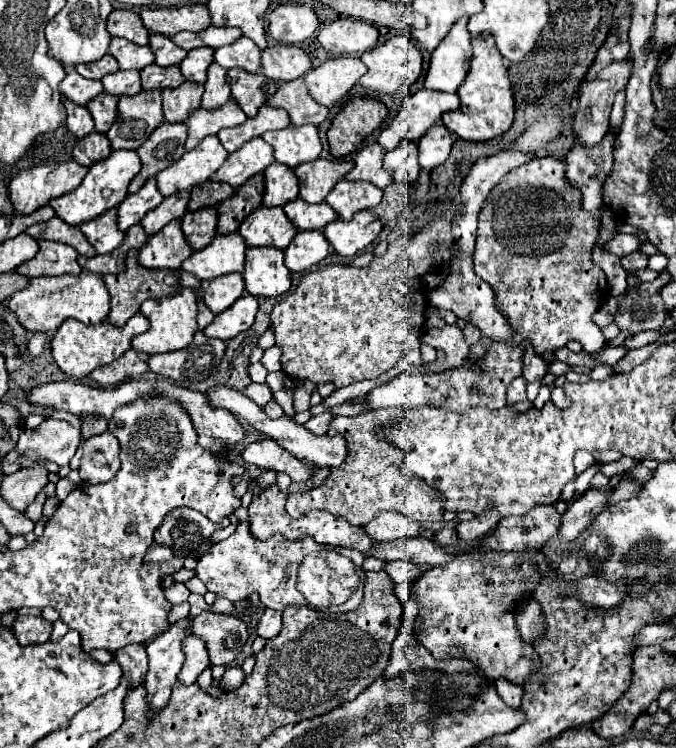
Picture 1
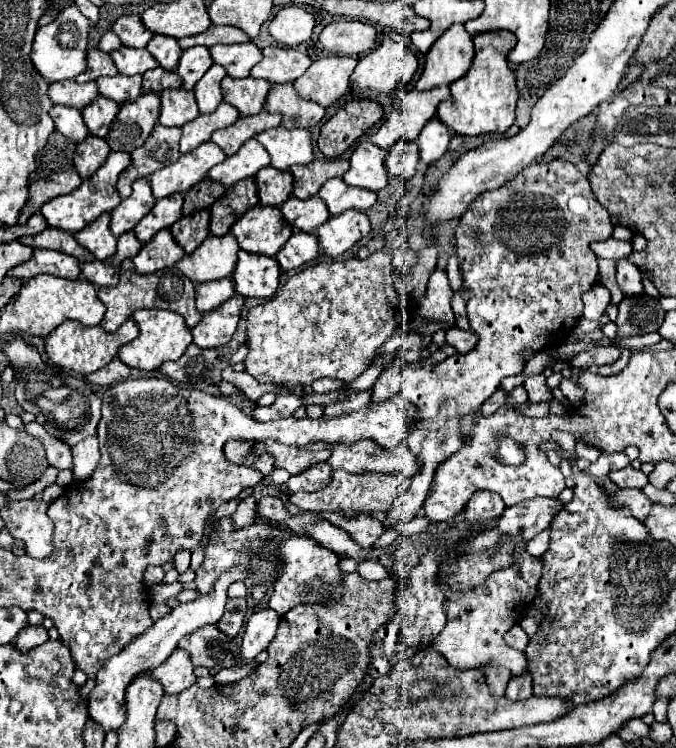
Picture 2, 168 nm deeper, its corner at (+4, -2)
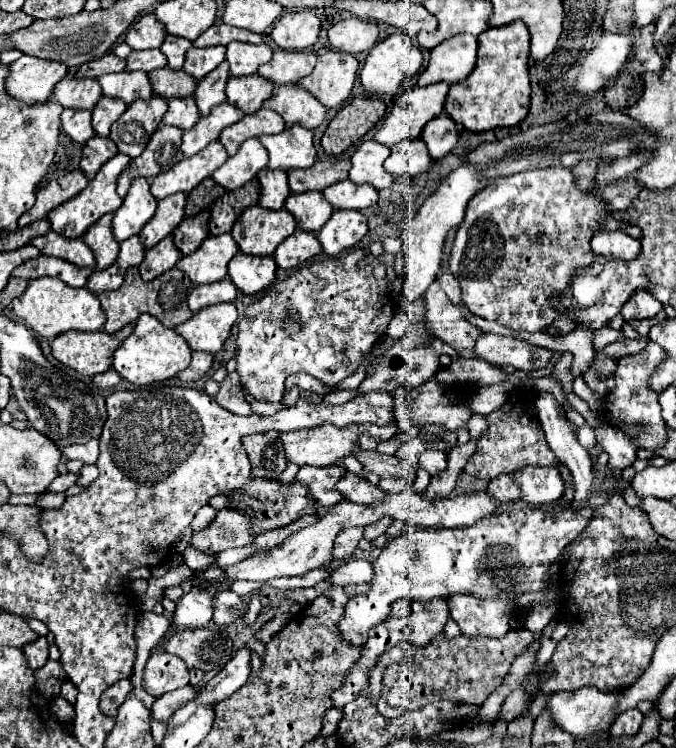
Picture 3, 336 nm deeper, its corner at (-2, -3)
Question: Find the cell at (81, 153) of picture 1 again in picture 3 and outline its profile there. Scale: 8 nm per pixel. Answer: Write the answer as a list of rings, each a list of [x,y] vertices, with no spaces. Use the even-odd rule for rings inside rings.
[[[93,136],[91,140],[87,140],[87,144],[83,146],[83,158],[81,158],[81,170],[85,172],[85,176],[89,180],[95,178],[95,174],[99,172],[99,168],[117,154],[117,146],[111,138],[101,138],[101,136]]]

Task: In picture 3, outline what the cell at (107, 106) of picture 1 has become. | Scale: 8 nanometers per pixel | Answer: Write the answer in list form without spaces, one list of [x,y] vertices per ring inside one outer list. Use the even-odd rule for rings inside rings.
[[[101,96],[101,100],[93,108],[93,130],[97,136],[109,136],[111,124],[127,110],[127,104],[109,96]]]

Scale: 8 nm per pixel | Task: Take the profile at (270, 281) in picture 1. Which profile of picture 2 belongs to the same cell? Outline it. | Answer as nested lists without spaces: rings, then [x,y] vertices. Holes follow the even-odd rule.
[[[239,251],[239,261],[231,279],[239,295],[267,299],[277,291],[279,273],[279,263],[275,259]]]

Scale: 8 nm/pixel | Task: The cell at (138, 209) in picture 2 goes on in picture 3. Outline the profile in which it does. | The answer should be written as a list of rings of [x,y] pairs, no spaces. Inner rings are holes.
[[[135,178],[121,208],[113,216],[113,234],[117,242],[139,234],[139,230],[145,226],[145,222],[151,220],[155,210],[157,200],[149,192],[147,178]]]

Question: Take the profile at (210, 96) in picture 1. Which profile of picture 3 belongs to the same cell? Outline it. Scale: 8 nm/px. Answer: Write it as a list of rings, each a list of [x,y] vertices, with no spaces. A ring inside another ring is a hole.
[[[221,62],[213,72],[209,72],[195,90],[195,102],[201,110],[201,116],[207,116],[213,106],[225,102],[225,84],[229,80],[229,66]]]

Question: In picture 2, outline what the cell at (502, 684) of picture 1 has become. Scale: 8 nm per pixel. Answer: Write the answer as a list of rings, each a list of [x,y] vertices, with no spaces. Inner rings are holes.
[[[523,671],[521,675],[513,675],[509,685],[507,685],[507,691],[505,691],[505,697],[511,701],[519,701],[519,699],[527,699],[533,695],[533,689],[531,689],[531,677],[529,677],[529,671]]]

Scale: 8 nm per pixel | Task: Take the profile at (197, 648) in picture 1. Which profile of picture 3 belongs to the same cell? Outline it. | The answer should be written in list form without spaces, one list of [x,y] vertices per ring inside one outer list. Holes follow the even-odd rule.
[[[167,652],[153,654],[145,666],[143,674],[143,688],[151,696],[163,696],[177,688],[189,684],[189,670],[183,666],[181,658],[175,658]]]

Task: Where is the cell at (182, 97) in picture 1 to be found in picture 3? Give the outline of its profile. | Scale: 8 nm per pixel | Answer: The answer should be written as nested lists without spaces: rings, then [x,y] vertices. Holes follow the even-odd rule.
[[[189,96],[189,98],[171,98],[169,100],[169,110],[163,118],[163,124],[187,130],[187,128],[195,126],[195,122],[199,118],[201,118],[201,114],[199,114],[199,108],[197,108],[193,96]]]

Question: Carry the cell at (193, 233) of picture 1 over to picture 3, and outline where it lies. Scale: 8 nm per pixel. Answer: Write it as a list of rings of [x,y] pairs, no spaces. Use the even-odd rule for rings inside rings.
[[[203,210],[197,216],[185,218],[181,222],[181,226],[177,226],[173,230],[173,240],[175,246],[183,252],[183,254],[191,254],[195,252],[201,242],[209,236],[209,212]]]

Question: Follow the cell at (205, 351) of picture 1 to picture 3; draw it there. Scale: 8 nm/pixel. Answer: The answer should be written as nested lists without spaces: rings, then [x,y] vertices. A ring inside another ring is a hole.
[[[193,352],[191,364],[183,372],[179,372],[177,376],[183,382],[195,382],[195,380],[203,378],[211,370],[211,366],[213,366],[213,354],[209,354],[209,352]]]

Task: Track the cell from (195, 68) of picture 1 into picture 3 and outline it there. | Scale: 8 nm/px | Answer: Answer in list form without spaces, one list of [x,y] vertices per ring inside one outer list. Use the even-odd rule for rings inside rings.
[[[209,46],[209,48],[191,48],[185,58],[183,70],[191,74],[195,80],[201,80],[211,70],[215,70],[225,60],[225,46]]]

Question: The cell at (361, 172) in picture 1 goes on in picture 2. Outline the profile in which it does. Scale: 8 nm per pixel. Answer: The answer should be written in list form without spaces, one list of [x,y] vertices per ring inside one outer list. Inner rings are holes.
[[[371,141],[359,143],[351,153],[351,159],[349,159],[351,167],[343,175],[345,183],[353,187],[369,189],[369,191],[383,189],[389,179],[389,175],[385,173],[385,165],[383,165],[385,157],[387,157],[387,151],[381,151]]]

